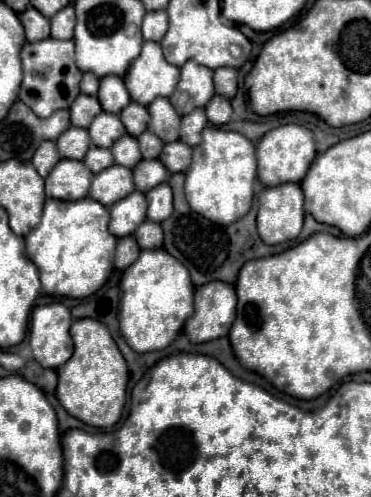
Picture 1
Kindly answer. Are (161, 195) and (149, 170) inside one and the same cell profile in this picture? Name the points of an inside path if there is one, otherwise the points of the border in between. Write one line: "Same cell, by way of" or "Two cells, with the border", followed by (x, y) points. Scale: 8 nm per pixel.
Two cells, with the border (145, 195), (146, 192), (153, 190), (156, 186), (159, 186), (163, 183), (167, 183)

